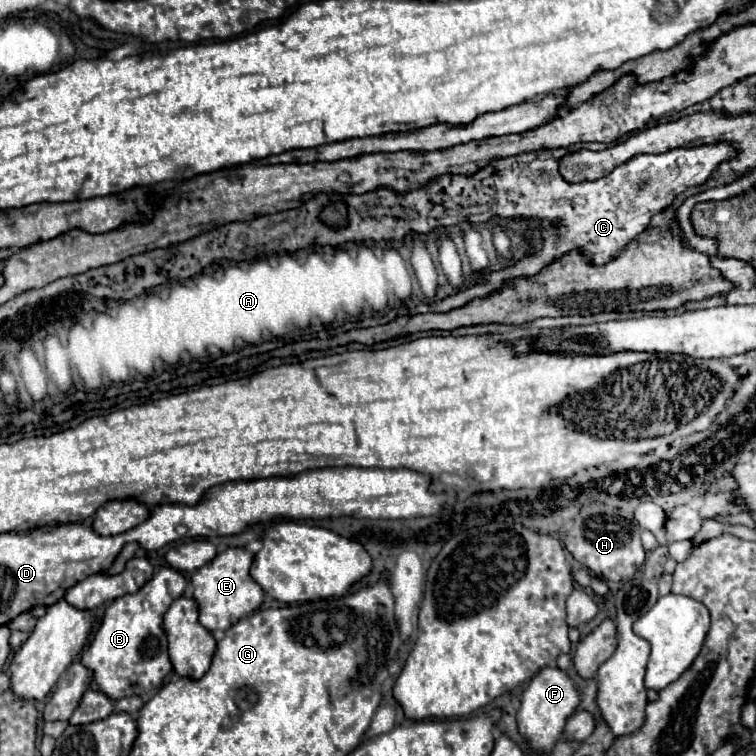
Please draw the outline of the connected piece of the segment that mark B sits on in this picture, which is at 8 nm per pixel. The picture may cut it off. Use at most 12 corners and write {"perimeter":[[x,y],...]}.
{"perimeter":[[161,567],[105,609],[81,663],[117,701],[173,671],[163,613],[187,579]]}

